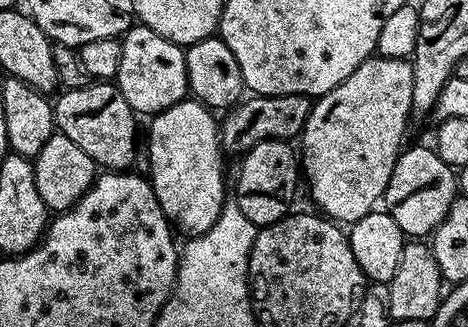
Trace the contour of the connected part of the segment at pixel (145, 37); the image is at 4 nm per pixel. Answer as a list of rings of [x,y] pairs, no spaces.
[[[133,26],[122,37],[122,62],[114,81],[133,113],[155,114],[189,95],[184,48],[154,30]]]

